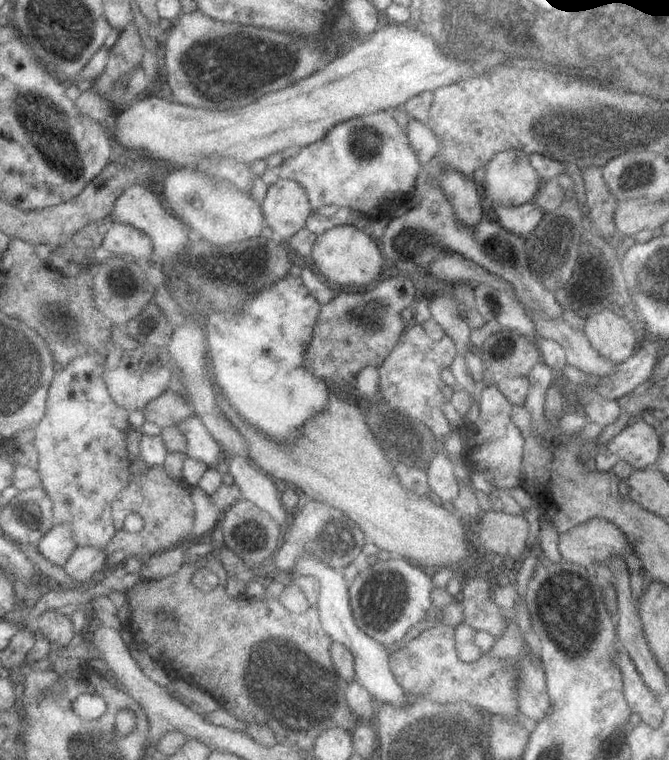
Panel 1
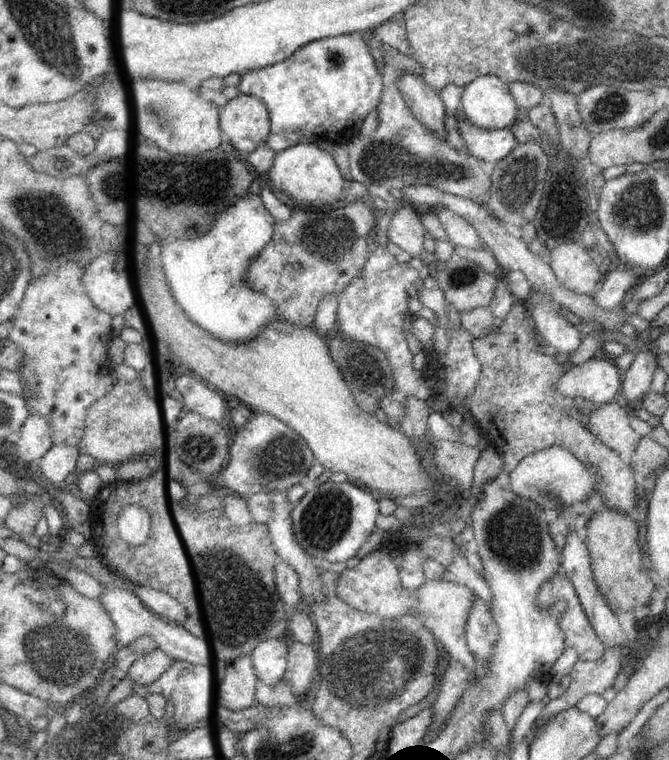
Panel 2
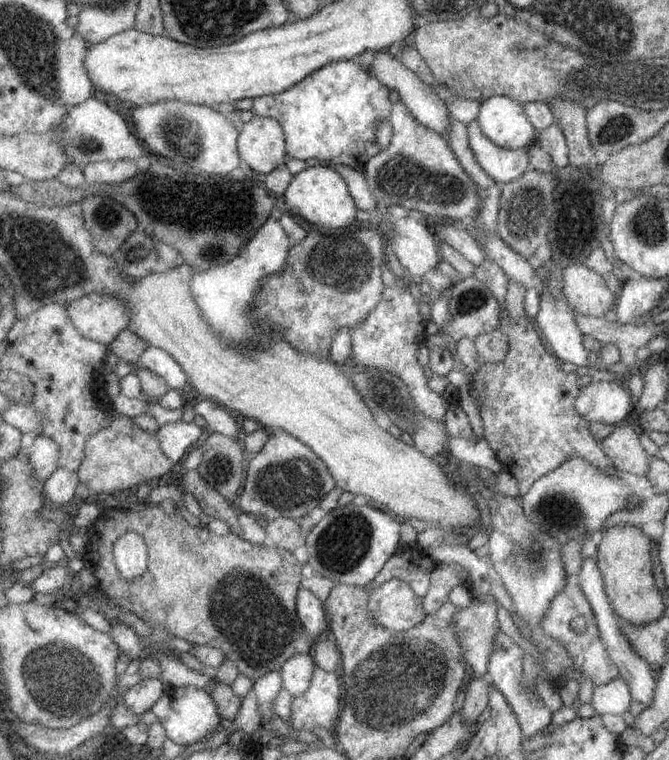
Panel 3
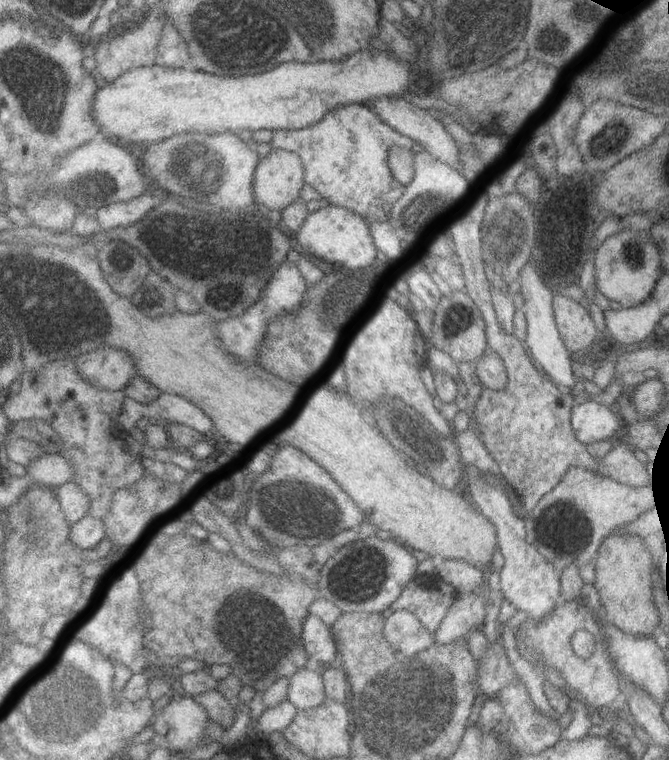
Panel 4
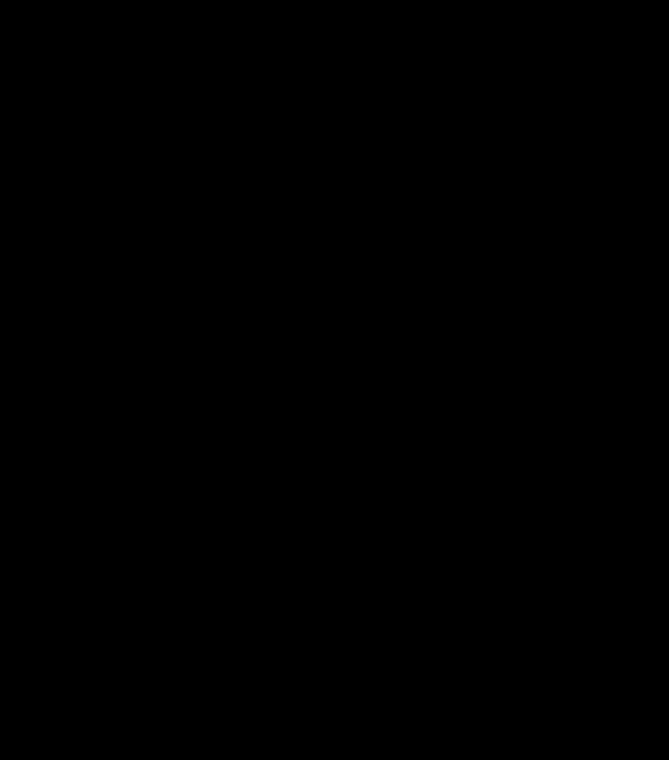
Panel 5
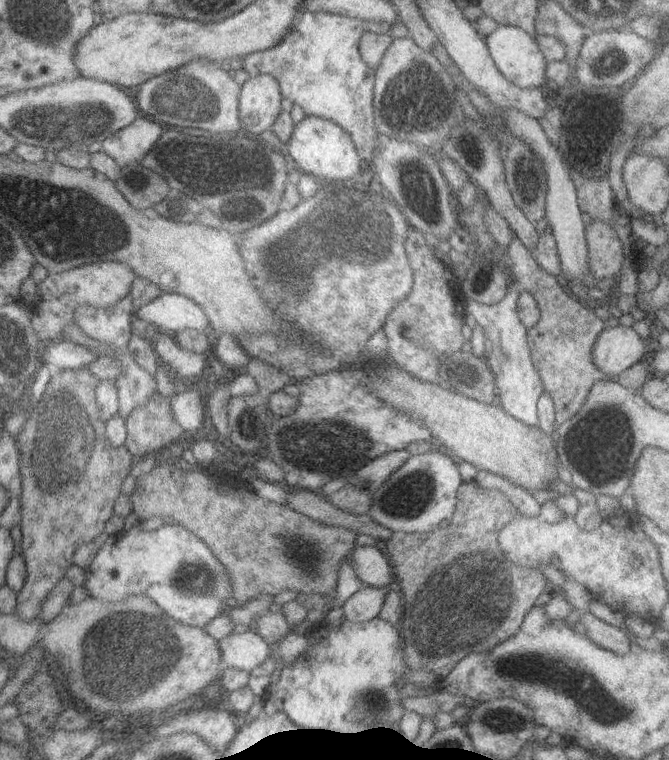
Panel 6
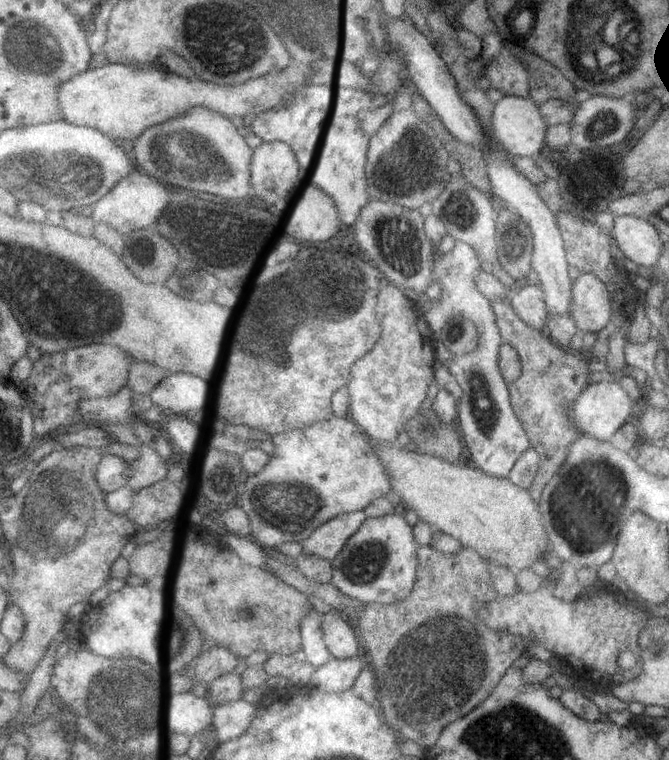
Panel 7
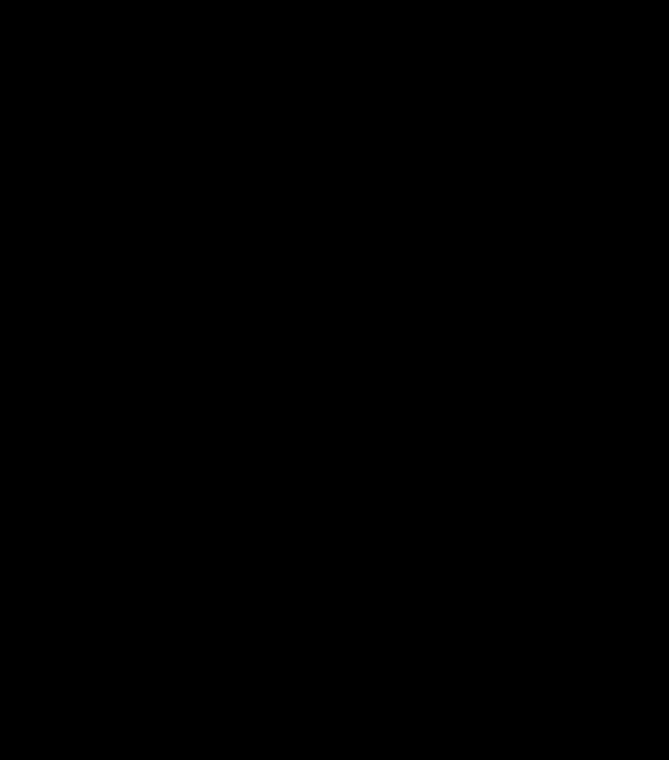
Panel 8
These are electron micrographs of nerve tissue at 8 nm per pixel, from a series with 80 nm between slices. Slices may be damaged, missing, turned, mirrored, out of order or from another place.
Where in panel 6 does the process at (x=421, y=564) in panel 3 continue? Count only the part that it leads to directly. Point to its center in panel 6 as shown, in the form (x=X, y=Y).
(x=463, y=597)

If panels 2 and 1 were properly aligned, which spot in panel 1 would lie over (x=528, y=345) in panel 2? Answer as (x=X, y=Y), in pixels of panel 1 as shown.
(x=569, y=416)

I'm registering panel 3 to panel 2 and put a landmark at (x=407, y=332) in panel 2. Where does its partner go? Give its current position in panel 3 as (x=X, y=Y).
(x=421, y=354)

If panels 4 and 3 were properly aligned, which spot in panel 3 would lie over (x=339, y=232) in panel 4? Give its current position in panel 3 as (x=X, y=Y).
(x=319, y=193)

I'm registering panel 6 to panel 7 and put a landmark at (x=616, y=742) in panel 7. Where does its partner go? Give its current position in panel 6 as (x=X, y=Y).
(x=653, y=675)

